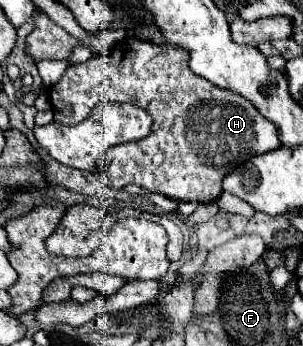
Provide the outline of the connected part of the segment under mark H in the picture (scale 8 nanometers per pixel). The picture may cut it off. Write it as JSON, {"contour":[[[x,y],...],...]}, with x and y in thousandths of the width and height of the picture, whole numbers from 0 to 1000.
{"contour":[[[426,110],[406,116],[399,127],[380,127],[360,162],[320,156],[274,185],[228,191],[201,220],[201,231],[155,260],[155,277],[182,324],[182,353],[201,358],[261,358],[267,347],[281,347],[281,335],[307,324],[320,301],[340,295],[432,295],[459,312],[479,312],[505,335],[498,393],[459,410],[373,422],[353,434],[353,445],[333,451],[327,491],[340,491],[360,538],[406,543],[419,532],[446,532],[492,555],[571,572],[584,584],[644,578],[690,590],[710,584],[736,555],[729,526],[756,497],[769,497],[782,480],[809,474],[822,457],[848,445],[927,428],[914,370],[901,364],[901,353],[875,347],[848,324],[848,312],[795,272],[736,260],[644,220],[624,202],[617,173],[624,162],[611,162],[611,150],[597,150],[591,139]]]}

